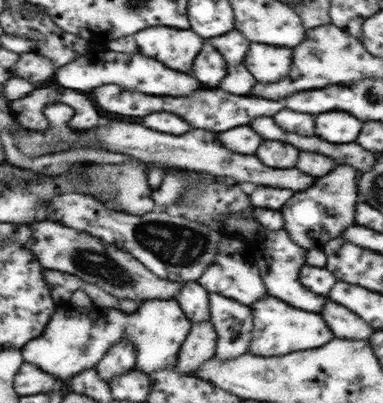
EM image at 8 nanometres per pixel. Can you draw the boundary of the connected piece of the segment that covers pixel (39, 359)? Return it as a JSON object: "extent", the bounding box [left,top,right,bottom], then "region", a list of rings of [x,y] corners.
{"extent":[21,299,192,379],"region":[[[149,299],[133,313],[125,314],[121,310],[89,306],[58,306],[57,315],[52,315],[49,331],[41,334],[39,339],[21,347],[24,361],[55,375],[57,379],[73,379],[93,369],[107,351],[127,337],[135,345],[137,353],[136,369],[142,373],[153,373],[163,369],[175,369],[181,346],[191,333],[192,320],[180,307],[176,299]]]}

